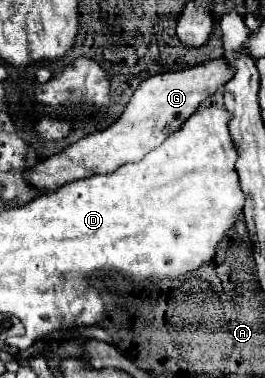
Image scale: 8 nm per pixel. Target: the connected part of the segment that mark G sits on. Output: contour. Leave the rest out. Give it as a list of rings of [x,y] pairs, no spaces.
[[[218,57],[182,71],[168,71],[144,79],[144,83],[140,83],[134,91],[128,107],[124,109],[118,121],[114,121],[104,131],[86,135],[84,139],[52,155],[50,159],[28,167],[24,171],[26,183],[38,189],[40,193],[52,193],[70,181],[92,177],[98,173],[110,173],[124,163],[142,159],[142,155],[158,147],[170,133],[182,127],[182,123],[198,109],[198,105],[212,93],[216,93],[220,87],[224,87],[232,77],[232,63],[228,63],[226,57]]]

